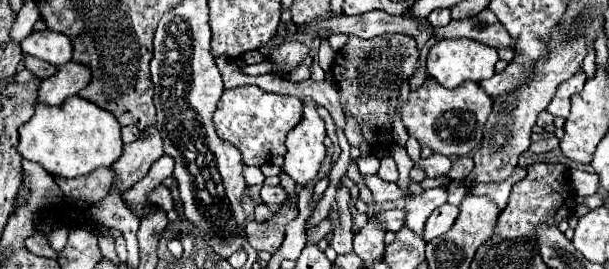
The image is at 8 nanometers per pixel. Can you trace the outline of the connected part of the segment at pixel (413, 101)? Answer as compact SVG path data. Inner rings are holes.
M427 76L417 90L409 92L407 102L399 108L399 116L407 134L417 138L421 146L427 146L435 154L443 156L465 156L481 142L483 126L491 114L491 108L493 102L479 84L463 82L457 90L447 90Z

